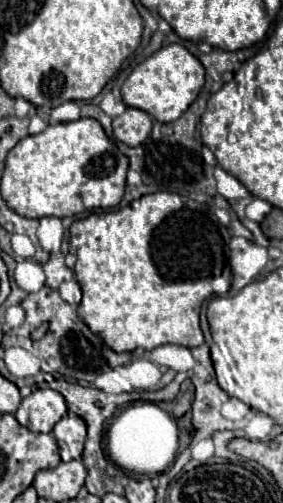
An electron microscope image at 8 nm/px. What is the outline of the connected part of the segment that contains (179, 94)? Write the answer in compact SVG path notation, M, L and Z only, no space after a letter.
M169 44L153 52L145 62L141 62L121 86L123 102L127 106L145 110L159 122L173 122L177 120L197 98L205 82L205 68L203 64L181 44Z

